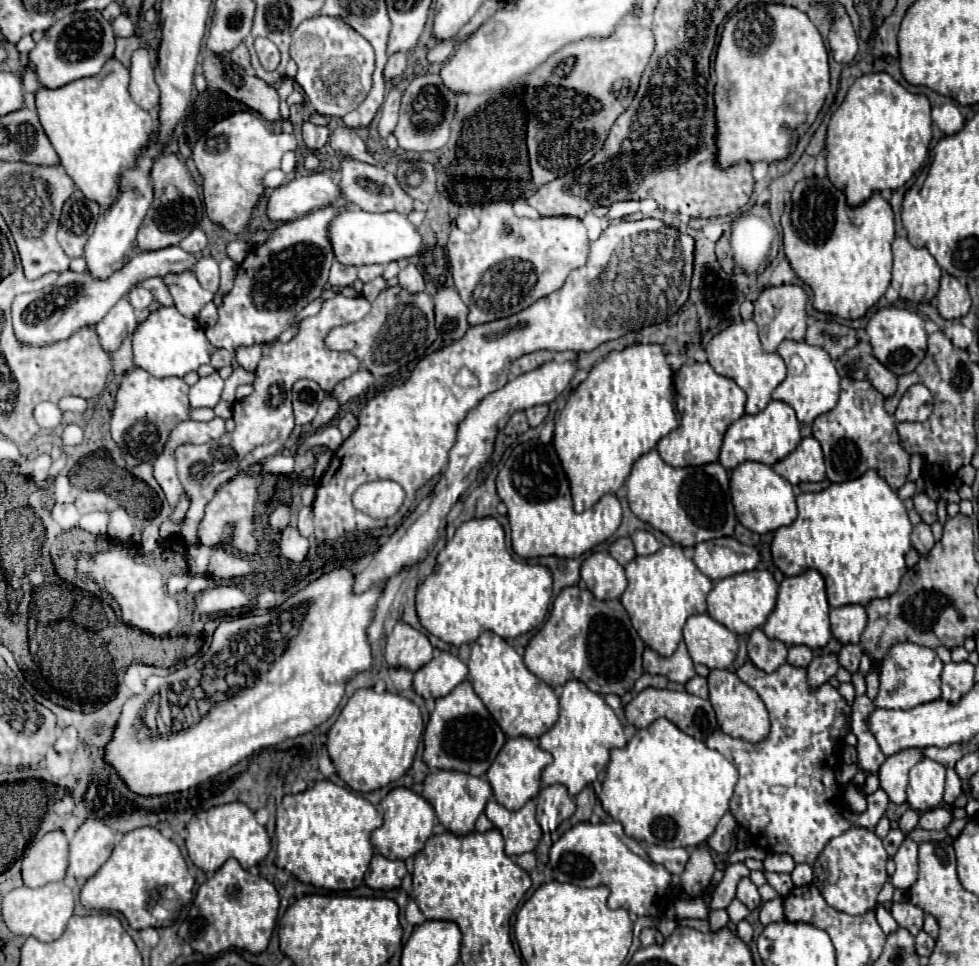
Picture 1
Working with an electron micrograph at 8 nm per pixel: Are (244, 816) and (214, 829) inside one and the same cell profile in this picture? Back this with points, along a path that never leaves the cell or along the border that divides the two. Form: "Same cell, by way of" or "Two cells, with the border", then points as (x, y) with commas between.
Same cell, by way of (217, 818)

